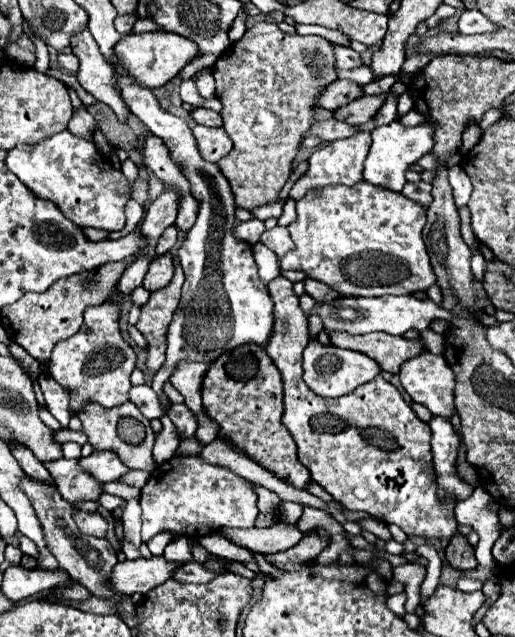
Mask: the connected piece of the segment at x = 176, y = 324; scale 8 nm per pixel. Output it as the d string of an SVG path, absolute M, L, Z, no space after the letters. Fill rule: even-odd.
M127 74L119 80L121 96L129 110L171 150L171 156L185 168L185 176L193 180L193 188L197 188L197 200L201 200L201 208L197 214L195 226L187 232L183 246L179 248L181 266L185 272L183 296L179 308L175 310L173 322L167 330L167 360L163 368L153 376L153 390L158 394L164 409L171 402L163 392L163 386L179 362L215 362L223 352L233 348L255 344L265 348L273 336L275 314L273 300L269 296L267 286L257 276L257 264L253 260L251 244L237 240L233 236L235 228L235 200L229 188L229 182L219 172L215 164L205 162L199 156L195 138L187 122L175 114L165 112L155 100L153 92L137 86Z

